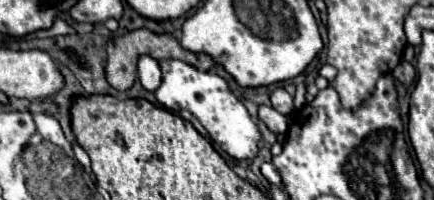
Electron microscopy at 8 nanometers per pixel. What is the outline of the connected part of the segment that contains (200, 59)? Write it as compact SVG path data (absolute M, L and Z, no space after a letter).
M135 30L135 32L129 32L125 36L119 36L119 38L113 38L109 44L107 44L107 64L105 64L105 76L107 76L107 82L117 88L117 90L129 90L137 78L137 60L139 56L151 56L155 60L163 60L163 58L175 58L175 60L183 60L187 64L191 64L193 68L201 70L201 72L207 72L211 70L213 66L213 60L207 56L207 54L193 54L185 48L179 46L179 42L171 36L171 34L151 34L149 30Z

